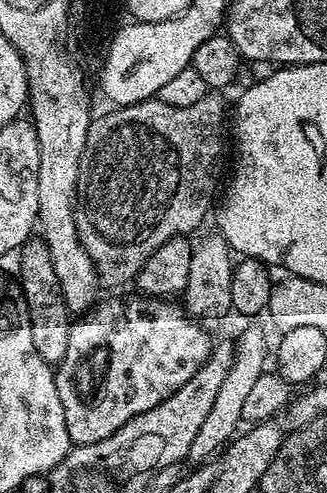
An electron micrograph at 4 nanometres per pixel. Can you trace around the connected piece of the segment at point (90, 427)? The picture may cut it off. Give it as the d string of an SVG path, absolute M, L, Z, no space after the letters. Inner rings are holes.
M136 296L137 298L109 298L98 301L84 315L85 322L79 320L73 322L71 328L71 336L67 336L67 352L65 359L59 363L55 370L57 387L59 388L59 404L63 404L63 416L67 420L67 432L69 433L70 443L82 446L83 444L95 444L99 440L103 440L107 436L111 436L111 432L115 432L123 424L127 424L127 420L131 420L135 416L139 416L143 412L147 412L151 408L155 408L163 400L167 400L167 396L171 396L175 392L179 392L179 388L183 388L183 384L187 384L187 380L191 380L195 376L195 372L199 372L199 368L204 364L209 355L213 353L215 345L214 339L209 339L209 334L204 330L202 323L196 317L190 316L184 305L175 303L173 300L163 298L150 298L148 296ZM145 358L145 366L137 367L137 361Z

